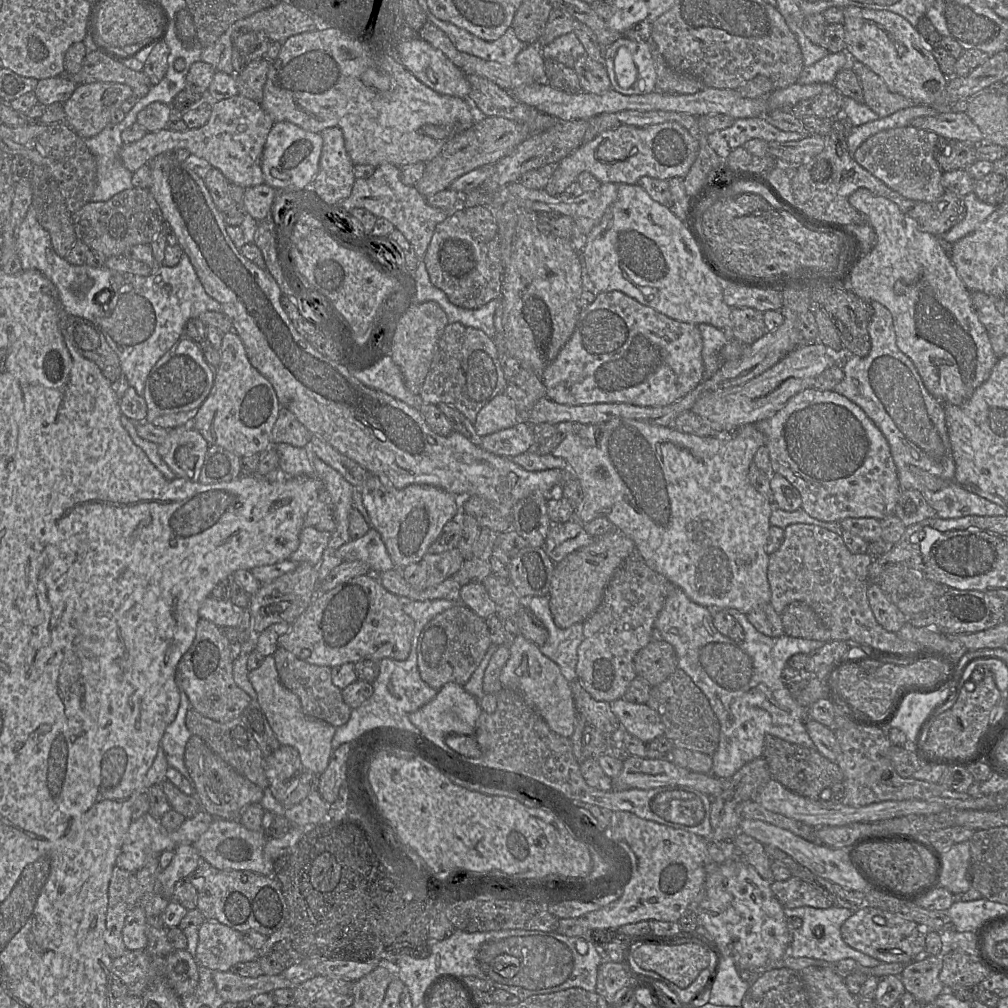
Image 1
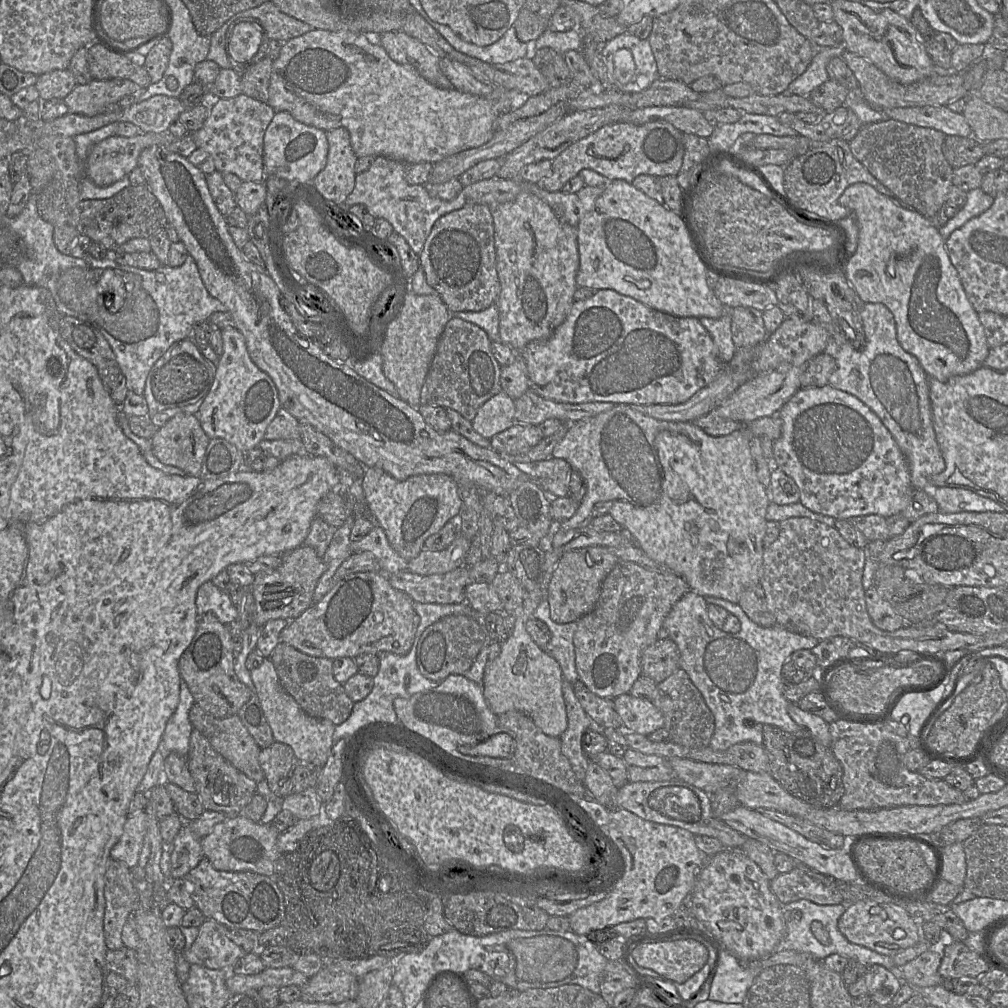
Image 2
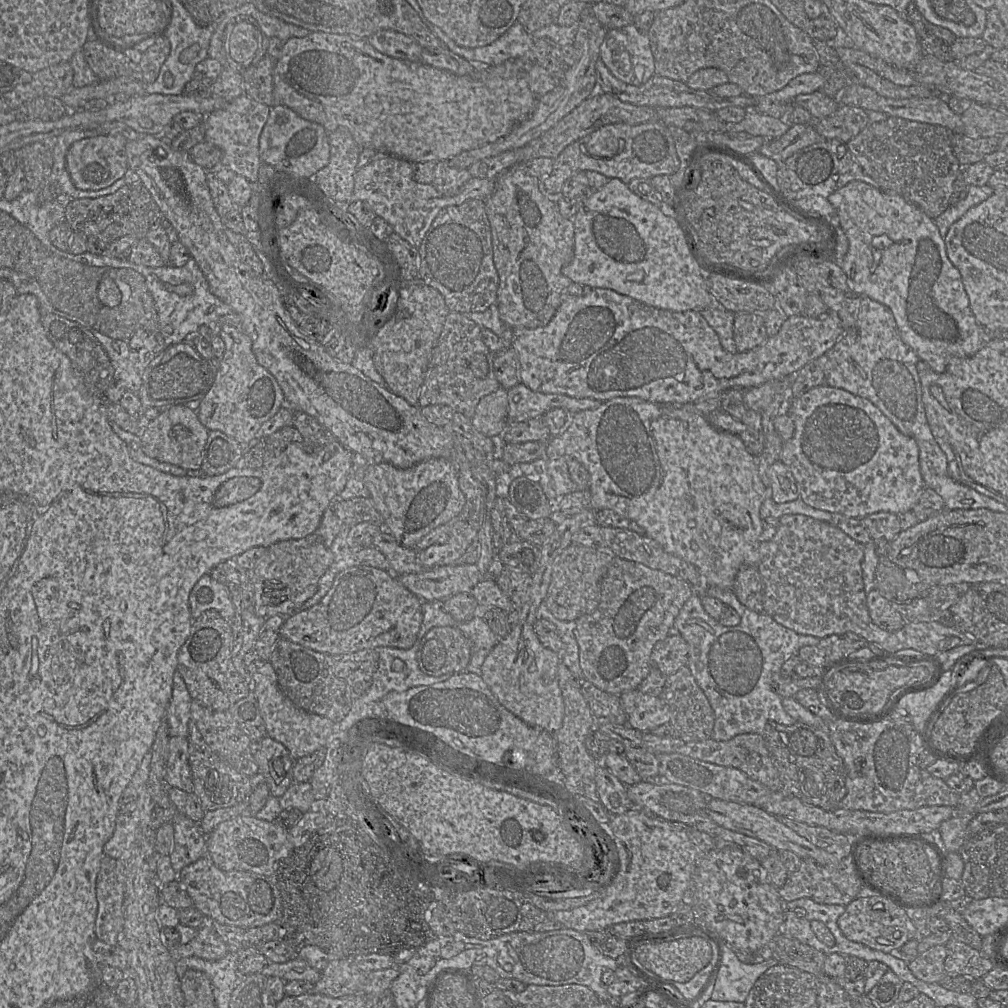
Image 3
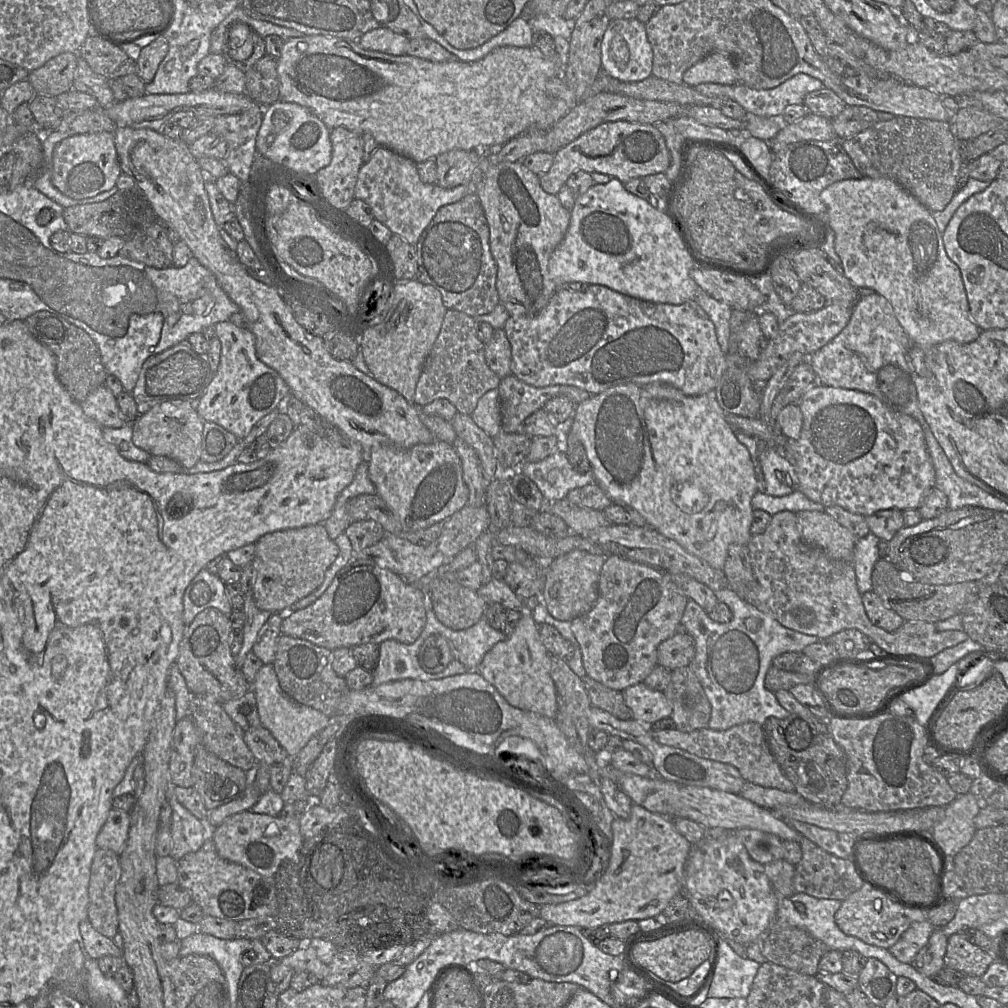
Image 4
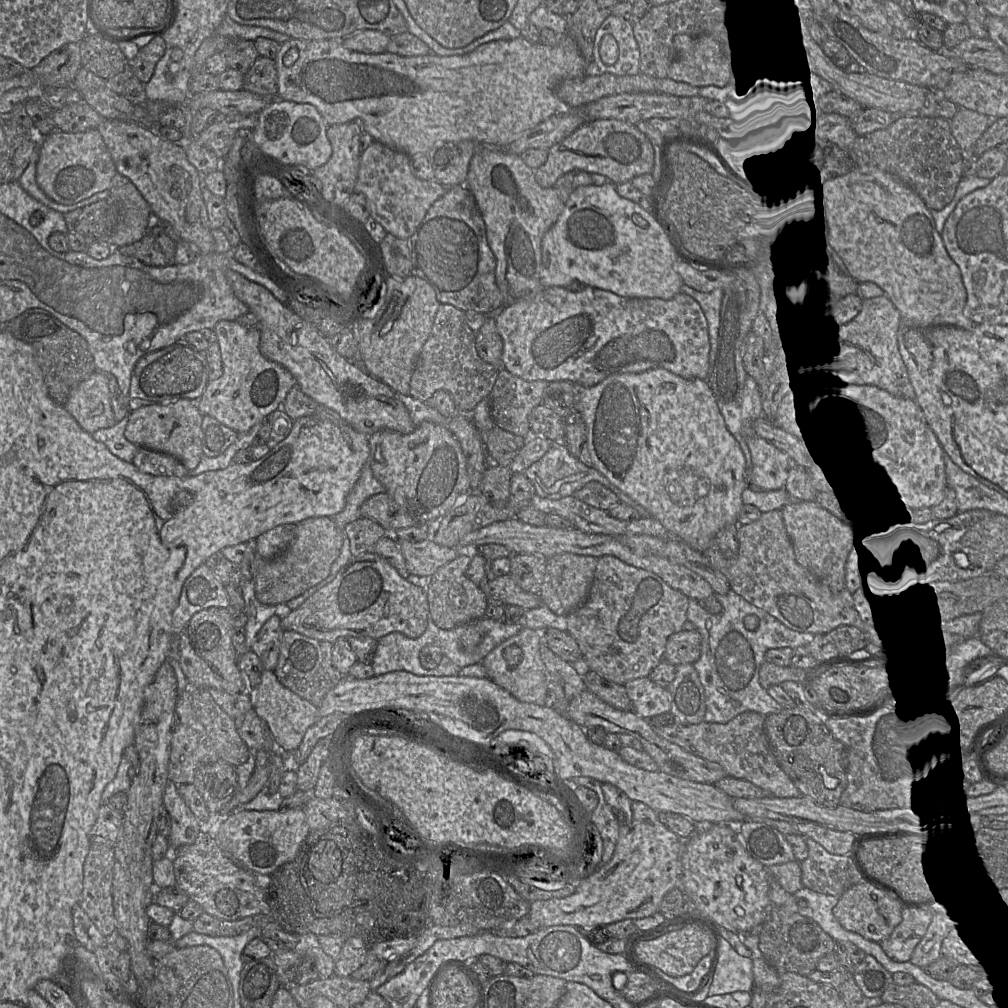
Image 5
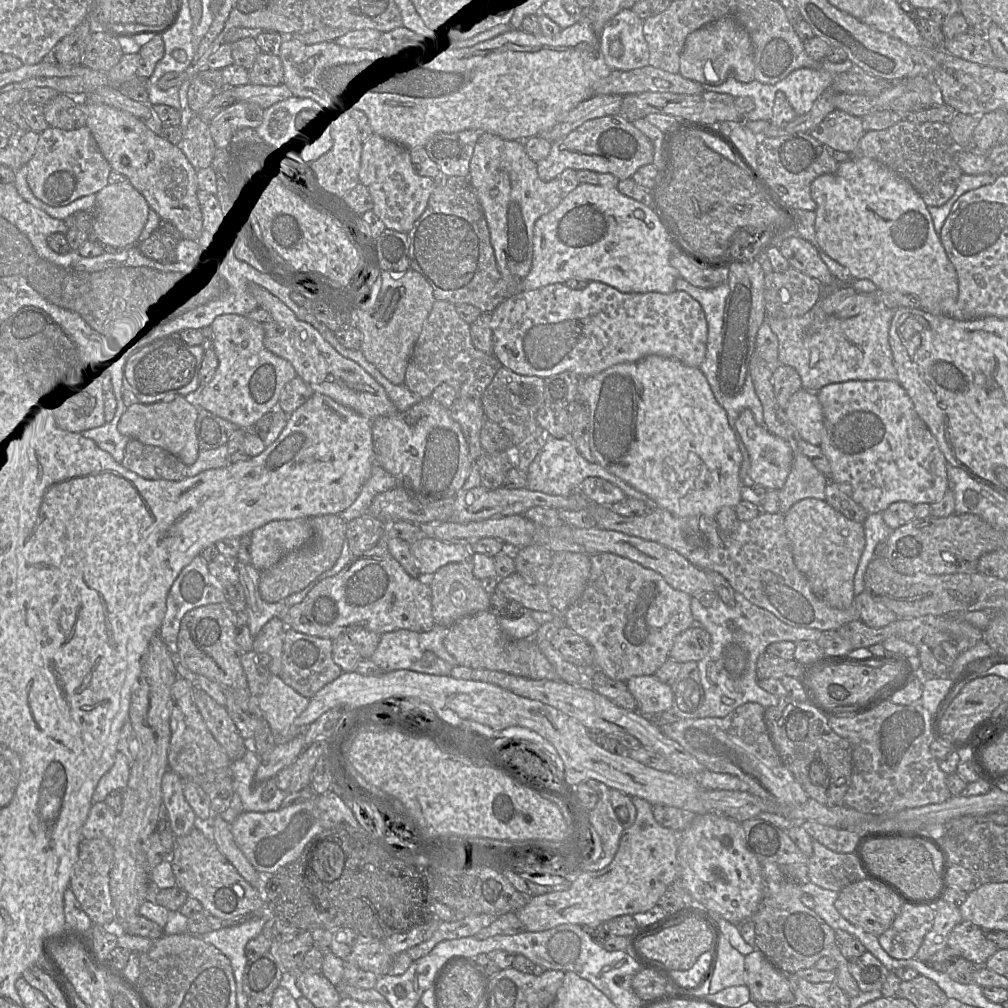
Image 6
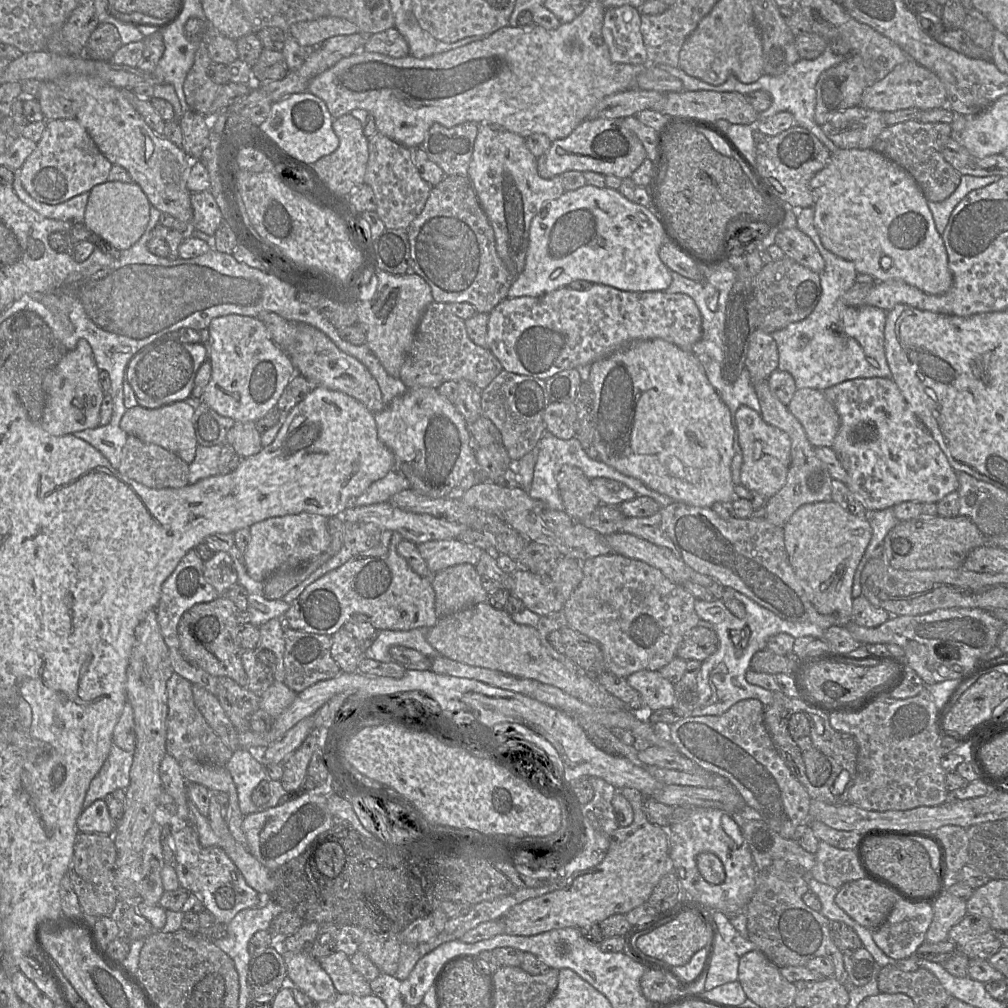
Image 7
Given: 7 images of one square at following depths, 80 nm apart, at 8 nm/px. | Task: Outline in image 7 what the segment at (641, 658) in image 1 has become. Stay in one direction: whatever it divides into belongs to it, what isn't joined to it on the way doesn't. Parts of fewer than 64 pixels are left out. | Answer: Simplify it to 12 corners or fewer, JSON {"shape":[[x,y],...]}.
{"shape":[[687,631],[676,657],[704,661],[719,647],[716,632]]}

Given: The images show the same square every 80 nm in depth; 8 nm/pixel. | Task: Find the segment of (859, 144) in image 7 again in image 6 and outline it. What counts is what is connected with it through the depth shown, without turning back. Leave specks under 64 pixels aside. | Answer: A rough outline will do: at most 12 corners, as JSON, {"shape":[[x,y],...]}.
{"shape":[[834,110],[810,131],[851,153],[865,130],[861,117]]}

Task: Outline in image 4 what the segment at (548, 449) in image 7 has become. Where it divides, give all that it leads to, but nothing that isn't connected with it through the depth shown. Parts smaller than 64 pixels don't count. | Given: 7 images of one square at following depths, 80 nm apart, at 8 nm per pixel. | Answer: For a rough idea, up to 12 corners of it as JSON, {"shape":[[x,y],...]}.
{"shape":[[560,448],[541,461],[523,461],[522,473],[547,502],[597,484],[578,473]]}

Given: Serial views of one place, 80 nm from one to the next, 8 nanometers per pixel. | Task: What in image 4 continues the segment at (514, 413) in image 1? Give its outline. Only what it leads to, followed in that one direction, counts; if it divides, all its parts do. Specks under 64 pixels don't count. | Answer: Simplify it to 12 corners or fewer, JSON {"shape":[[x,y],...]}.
{"shape":[[498,389],[478,400],[471,417],[492,438],[502,431]]}

